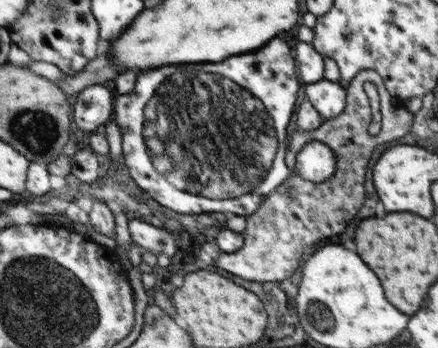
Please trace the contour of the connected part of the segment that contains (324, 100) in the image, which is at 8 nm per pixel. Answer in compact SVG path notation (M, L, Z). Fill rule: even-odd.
M322 78L313 84L306 84L305 99L312 103L324 120L340 115L347 101L346 84Z

